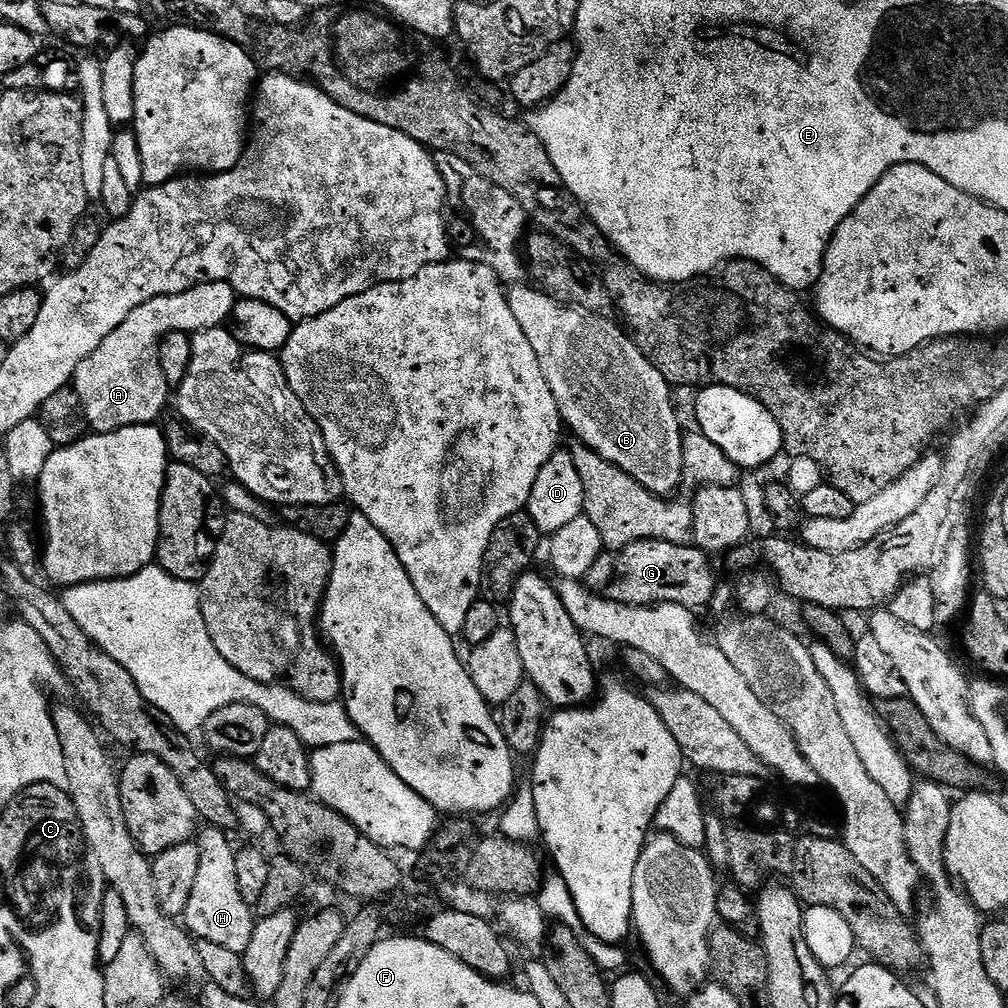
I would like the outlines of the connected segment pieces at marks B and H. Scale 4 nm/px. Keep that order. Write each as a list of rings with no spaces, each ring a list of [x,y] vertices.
[[[512,286],[507,289],[508,305],[510,310],[514,310],[514,318],[518,318],[518,326],[522,326],[522,334],[530,338],[530,346],[534,346],[534,354],[538,354],[538,366],[542,366],[542,374],[550,386],[550,394],[554,394],[554,402],[558,406],[561,421],[577,435],[576,438],[594,450],[599,457],[614,466],[618,466],[630,478],[634,478],[646,490],[650,490],[655,496],[671,497],[672,492],[684,480],[684,437],[685,433],[680,432],[680,420],[676,417],[676,408],[672,405],[672,386],[668,380],[654,366],[652,360],[642,354],[640,348],[633,342],[631,335],[619,324],[614,324],[607,316],[602,316],[594,312],[585,312],[578,308],[570,308],[563,304],[557,304],[547,292],[537,290],[535,287],[524,288],[525,286]]]
[[[211,826],[205,827],[199,833],[198,878],[194,878],[190,902],[186,902],[182,924],[197,941],[217,943],[231,952],[242,954],[252,941],[254,912],[238,890],[238,878],[234,878],[236,852],[228,845],[228,840],[224,836],[227,835],[221,829]]]

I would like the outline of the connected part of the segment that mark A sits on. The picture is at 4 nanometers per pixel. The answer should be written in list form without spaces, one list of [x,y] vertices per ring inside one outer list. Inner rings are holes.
[[[206,282],[182,294],[159,296],[138,310],[130,310],[118,326],[76,367],[74,387],[80,399],[80,410],[93,433],[113,432],[135,424],[159,421],[164,407],[170,404],[170,385],[160,365],[160,341],[172,332],[195,334],[219,328],[231,317],[238,293],[226,282]]]

